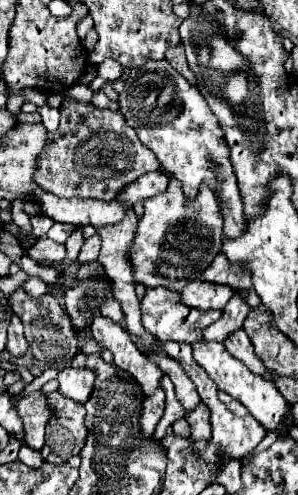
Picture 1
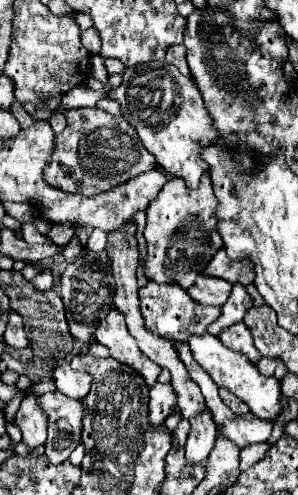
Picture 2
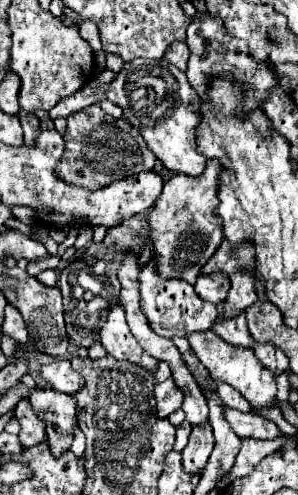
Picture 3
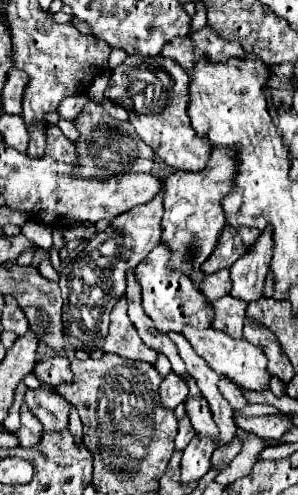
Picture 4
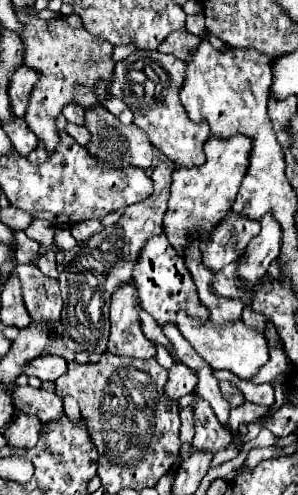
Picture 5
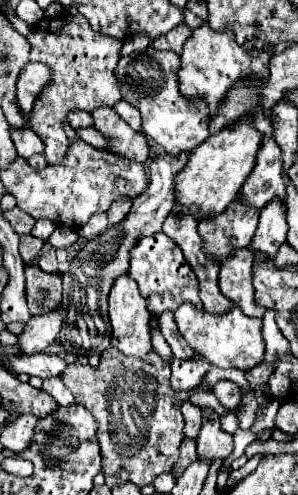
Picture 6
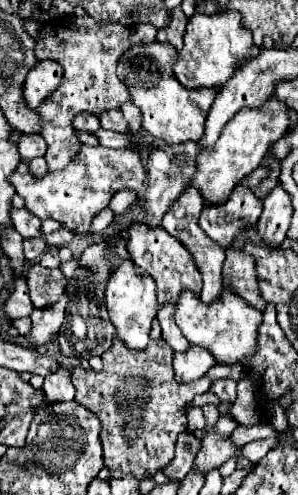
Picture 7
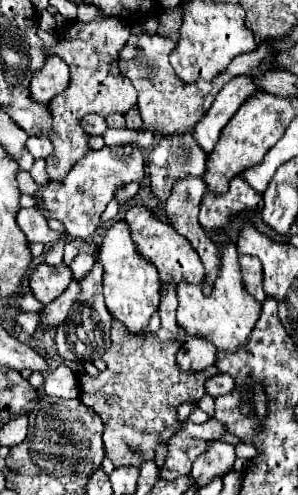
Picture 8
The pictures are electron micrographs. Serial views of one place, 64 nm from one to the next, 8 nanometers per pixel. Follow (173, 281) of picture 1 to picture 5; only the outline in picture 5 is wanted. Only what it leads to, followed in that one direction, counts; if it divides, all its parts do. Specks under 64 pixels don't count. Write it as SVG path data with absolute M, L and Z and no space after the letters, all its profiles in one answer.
M210 136L204 144L204 166L174 170L168 212L164 216L164 232L180 254L184 254L184 248L188 246L190 232L208 232L230 212L240 180L244 178L244 168L248 168L248 152L252 152L252 140L248 140L248 136L232 136L232 140L216 140Z

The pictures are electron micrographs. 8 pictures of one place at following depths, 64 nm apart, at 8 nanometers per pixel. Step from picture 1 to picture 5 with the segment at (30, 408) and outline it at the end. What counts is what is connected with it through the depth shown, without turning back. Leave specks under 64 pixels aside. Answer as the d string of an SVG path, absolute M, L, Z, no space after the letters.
M18 414L4 430L4 438L10 448L32 448L38 442L38 432L42 424L36 420L36 416L30 414Z

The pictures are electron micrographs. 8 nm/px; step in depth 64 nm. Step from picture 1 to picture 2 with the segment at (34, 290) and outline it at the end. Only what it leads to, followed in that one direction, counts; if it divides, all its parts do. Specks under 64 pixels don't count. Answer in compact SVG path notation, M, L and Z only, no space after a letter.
M50 270L40 272L36 278L32 278L32 284L34 284L38 290L48 290L48 288L52 288L52 286L54 286L52 272L50 272Z

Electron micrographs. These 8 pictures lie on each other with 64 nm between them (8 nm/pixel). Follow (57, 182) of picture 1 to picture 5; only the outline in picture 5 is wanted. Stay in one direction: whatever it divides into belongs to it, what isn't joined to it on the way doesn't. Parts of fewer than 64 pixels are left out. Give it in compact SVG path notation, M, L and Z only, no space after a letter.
M96 106L86 110L86 128L90 130L92 138L86 146L90 154L98 156L100 160L112 164L112 166L138 166L138 168L150 168L152 166L152 144L146 138L144 132L136 126L124 126L116 116L112 116L104 106Z

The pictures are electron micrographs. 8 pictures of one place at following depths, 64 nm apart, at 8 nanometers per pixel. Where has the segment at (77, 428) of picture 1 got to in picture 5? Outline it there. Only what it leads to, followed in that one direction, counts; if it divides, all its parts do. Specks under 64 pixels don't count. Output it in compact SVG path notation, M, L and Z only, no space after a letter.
M28 384L26 386L14 386L14 390L10 390L10 396L12 396L14 410L32 412L40 422L58 420L64 412L62 398L52 394L52 392L46 392L42 388L36 390Z

